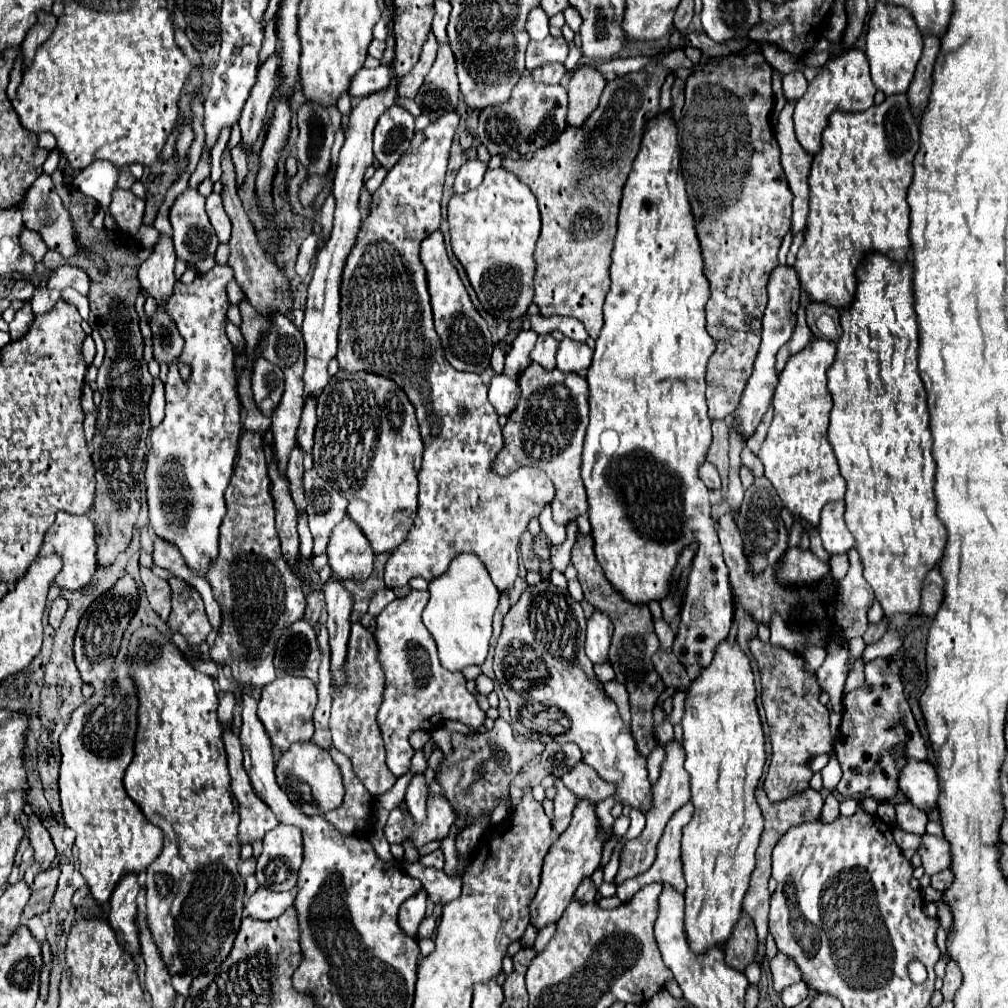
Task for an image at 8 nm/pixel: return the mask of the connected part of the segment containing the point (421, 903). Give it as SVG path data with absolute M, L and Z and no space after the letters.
M420 889L416 895L406 899L400 907L400 927L412 937L416 937L418 925L426 915L426 899L428 899L426 891Z

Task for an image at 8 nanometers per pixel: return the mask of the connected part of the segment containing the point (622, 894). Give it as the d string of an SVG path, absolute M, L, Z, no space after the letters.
M686 803L668 821L658 843L658 855L656 855L654 865L646 873L634 879L628 879L617 886L616 895L622 902L630 900L638 890L654 881L668 883L678 893L684 893L686 883L682 877L682 863L680 863L680 837L682 837L682 827L690 819L692 819L692 807L690 803Z

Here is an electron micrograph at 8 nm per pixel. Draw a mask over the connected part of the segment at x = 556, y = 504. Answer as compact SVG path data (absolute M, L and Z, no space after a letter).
M538 363L520 375L520 401L504 425L504 449L500 451L494 469L508 475L524 465L540 467L554 483L556 497L552 499L552 519L556 525L566 525L588 511L586 491L580 477L580 455L588 427L588 381L578 373L562 373L544 369Z

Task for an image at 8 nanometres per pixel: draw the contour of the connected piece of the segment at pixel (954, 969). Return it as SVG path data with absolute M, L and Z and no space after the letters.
M950 959L948 967L946 967L946 975L944 975L944 987L942 987L944 999L946 1001L954 999L960 985L962 985L962 971L958 969L958 963L952 963L952 959Z

